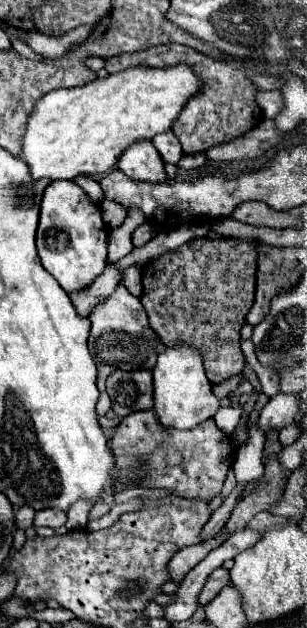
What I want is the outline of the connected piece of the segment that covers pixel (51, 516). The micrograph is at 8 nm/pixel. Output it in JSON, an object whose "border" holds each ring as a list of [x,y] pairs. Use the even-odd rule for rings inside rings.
{"border":[[[46,508],[46,510],[38,510],[36,518],[34,518],[34,526],[48,526],[48,528],[58,528],[66,524],[66,512],[62,510],[54,510],[54,508]]]}

